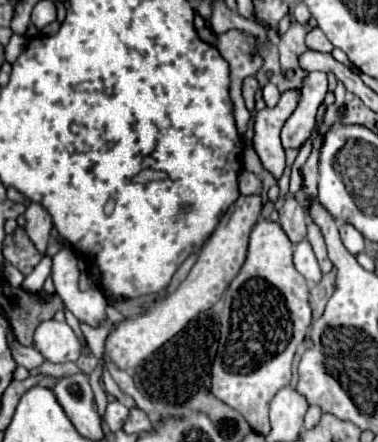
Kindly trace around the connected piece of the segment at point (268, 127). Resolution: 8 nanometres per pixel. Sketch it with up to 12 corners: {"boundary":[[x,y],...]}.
{"boundary":[[286,90],[274,108],[254,116],[254,150],[276,178],[284,172],[280,130],[300,90]]}

